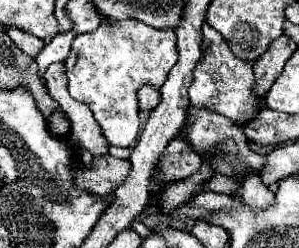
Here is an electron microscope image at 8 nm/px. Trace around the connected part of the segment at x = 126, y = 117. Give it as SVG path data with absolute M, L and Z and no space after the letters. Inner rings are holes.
M138 20L102 23L91 33L80 33L64 61L70 95L86 103L106 141L114 147L130 147L138 137L138 99L136 91L148 83L160 87L178 59L174 29L154 29ZM130 61L130 63L128 63ZM140 61L140 65L136 63Z

